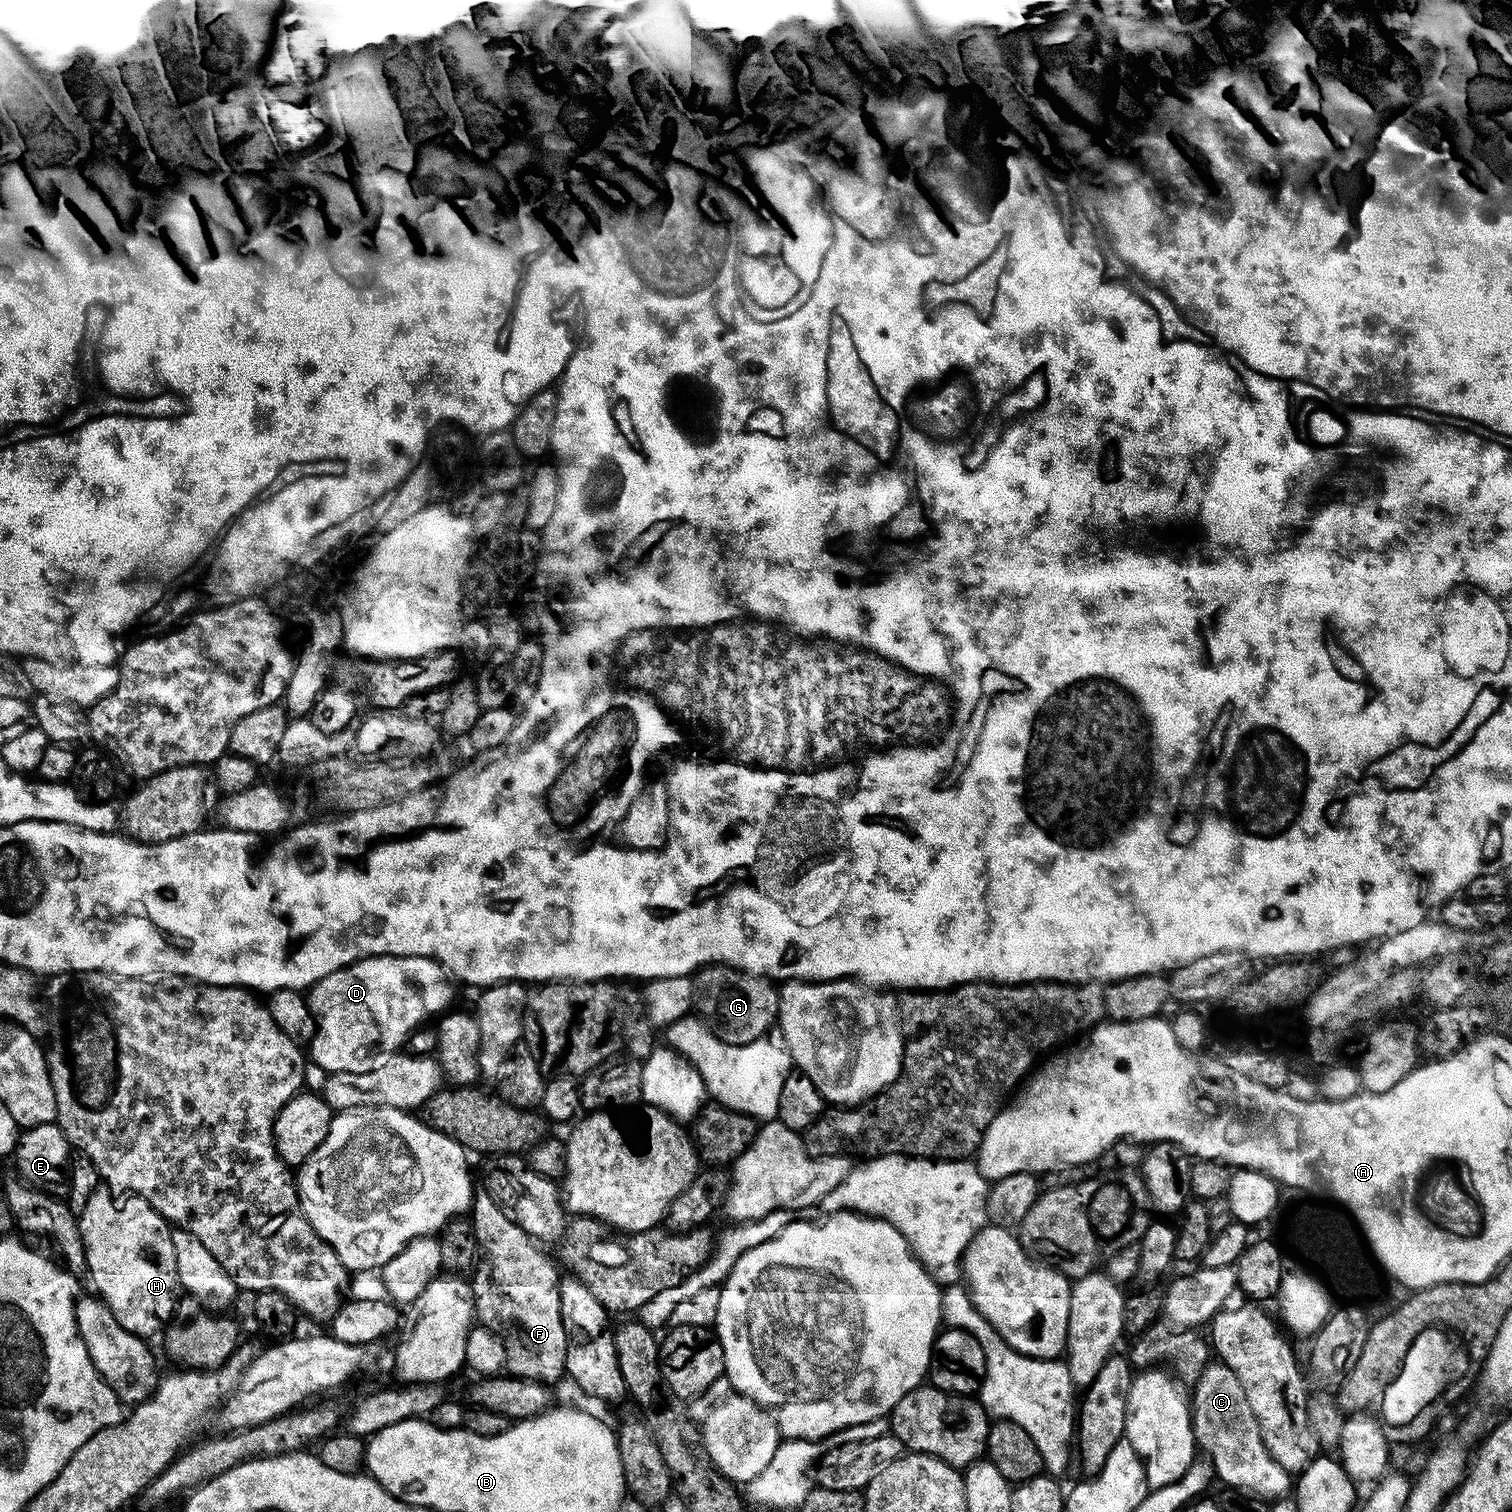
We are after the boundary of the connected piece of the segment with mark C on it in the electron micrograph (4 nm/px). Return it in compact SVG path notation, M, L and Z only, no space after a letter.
M1212 1362L1203 1370L1199 1380L1192 1388L1194 1396L1190 1398L1190 1413L1192 1415L1192 1427L1195 1434L1197 1447L1209 1454L1209 1465L1216 1478L1220 1478L1230 1488L1241 1488L1251 1495L1268 1502L1274 1502L1284 1498L1292 1488L1292 1476L1272 1458L1262 1442L1261 1430L1258 1428L1257 1419L1246 1399L1245 1388L1241 1380L1228 1366L1222 1362Z

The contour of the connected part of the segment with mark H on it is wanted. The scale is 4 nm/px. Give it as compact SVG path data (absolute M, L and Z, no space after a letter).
M99 1186L88 1196L82 1212L82 1233L84 1247L91 1261L94 1280L100 1283L100 1292L108 1303L107 1311L121 1320L131 1332L145 1338L155 1338L173 1319L174 1314L181 1311L186 1300L182 1274L177 1268L176 1246L172 1240L173 1227L157 1212L150 1202L141 1196L121 1194L117 1189Z

